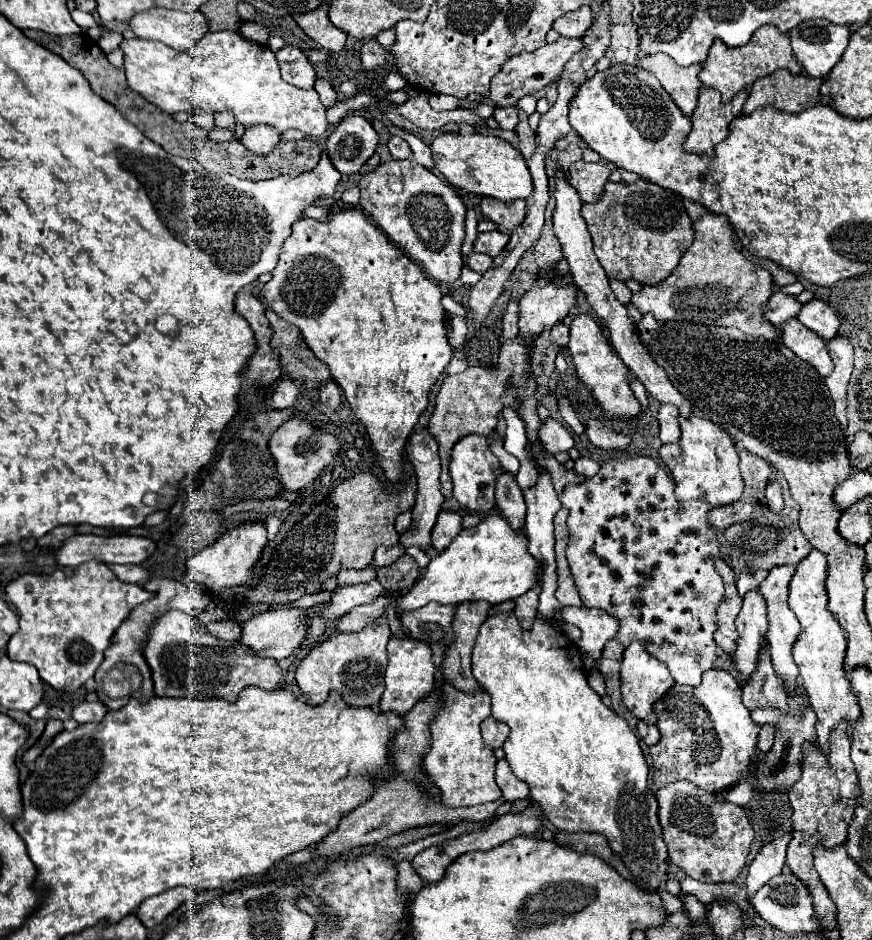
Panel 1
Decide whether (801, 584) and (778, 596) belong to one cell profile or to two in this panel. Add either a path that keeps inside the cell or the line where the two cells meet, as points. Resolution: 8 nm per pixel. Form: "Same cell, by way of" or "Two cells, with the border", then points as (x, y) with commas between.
Two cells, with the border (796, 566), (794, 577), (789, 585), (788, 606), (794, 611), (794, 614), (796, 614), (797, 619), (800, 621), (801, 632), (792, 649)

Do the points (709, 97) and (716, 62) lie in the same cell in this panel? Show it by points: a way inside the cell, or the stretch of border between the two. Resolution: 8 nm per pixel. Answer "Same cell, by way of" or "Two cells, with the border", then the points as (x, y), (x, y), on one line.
Two cells, with the border (703, 85), (719, 90), (724, 104), (731, 102), (732, 98), (740, 90), (749, 87)

